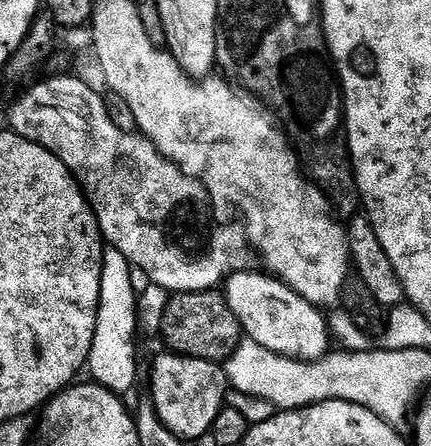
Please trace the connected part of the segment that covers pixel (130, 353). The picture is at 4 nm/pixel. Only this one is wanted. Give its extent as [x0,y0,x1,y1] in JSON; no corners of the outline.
[89,251,140,394]

